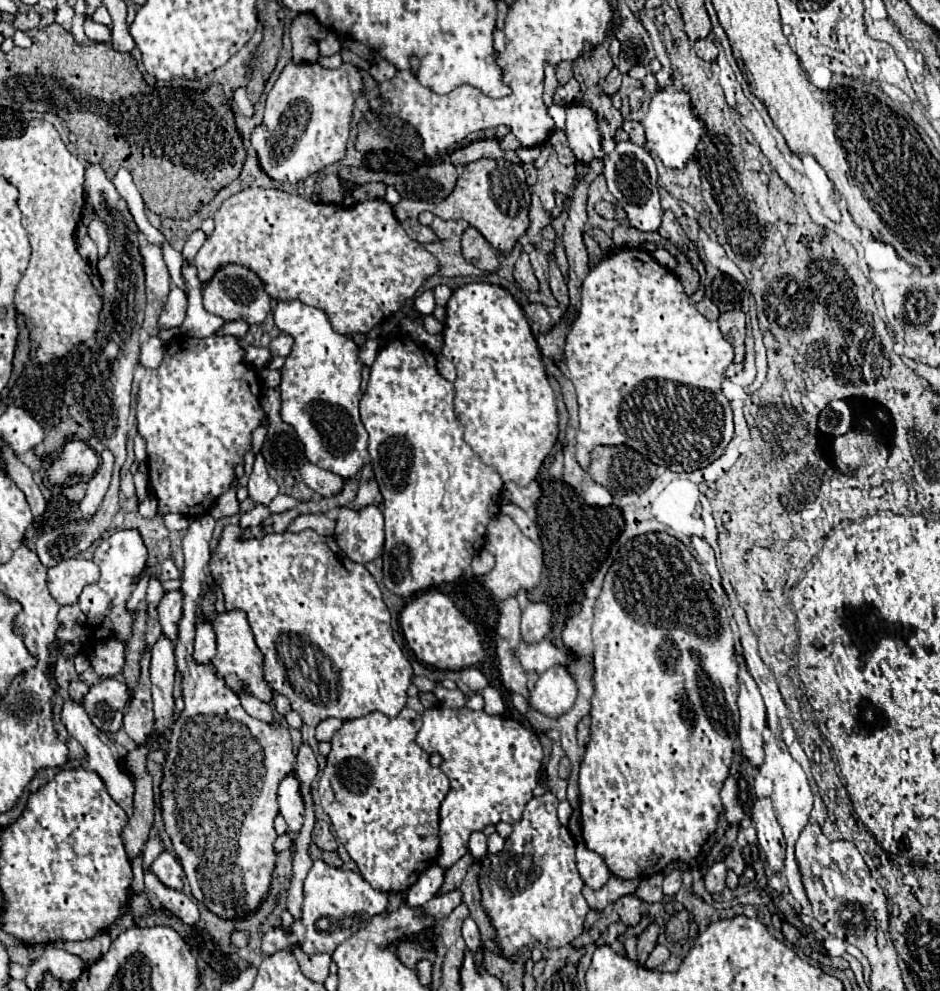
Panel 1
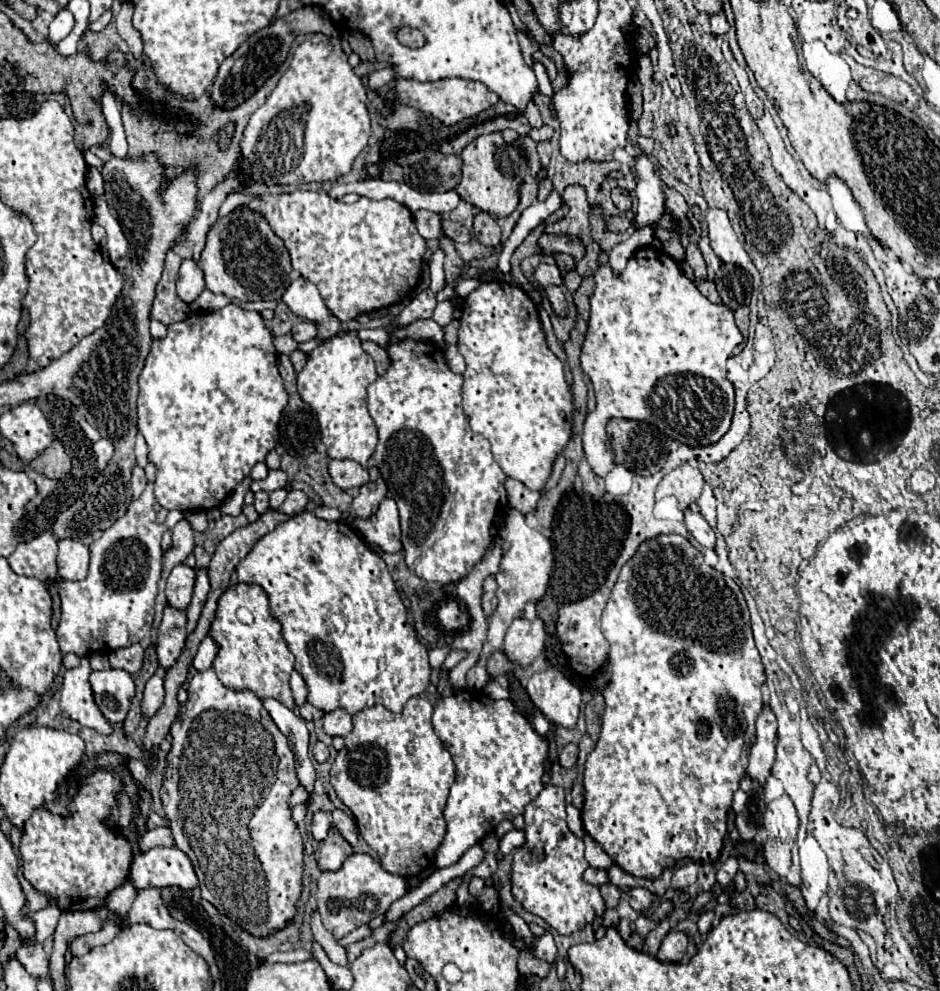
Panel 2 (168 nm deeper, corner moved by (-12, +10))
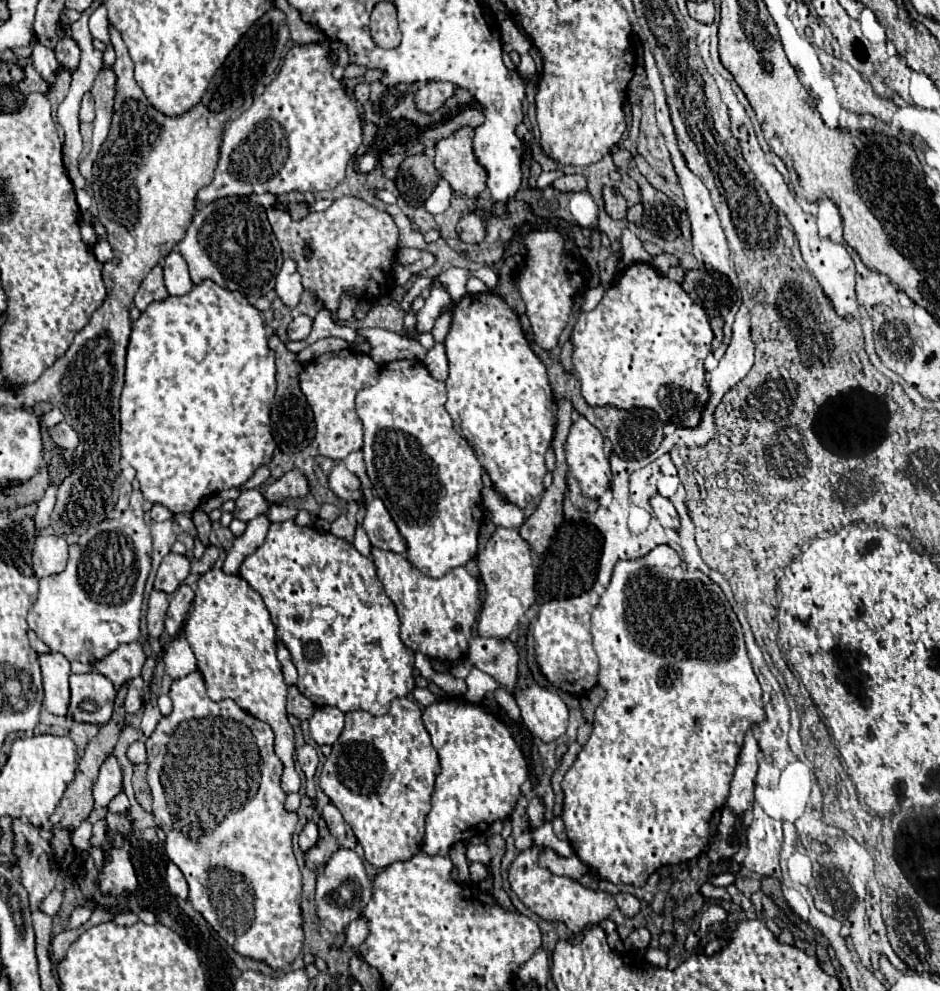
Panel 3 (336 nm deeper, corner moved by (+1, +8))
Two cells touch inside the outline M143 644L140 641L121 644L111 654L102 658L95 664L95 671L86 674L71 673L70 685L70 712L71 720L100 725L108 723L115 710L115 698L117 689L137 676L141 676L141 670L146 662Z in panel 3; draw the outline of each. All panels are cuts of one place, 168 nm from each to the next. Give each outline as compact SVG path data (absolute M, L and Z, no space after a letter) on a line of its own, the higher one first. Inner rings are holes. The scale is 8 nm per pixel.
M140 641L121 644L111 654L95 664L95 671L100 672L119 689L128 681L141 676L141 670L146 662L143 644Z
M98 671L71 673L71 720L100 725L108 723L115 710L117 689L114 683Z

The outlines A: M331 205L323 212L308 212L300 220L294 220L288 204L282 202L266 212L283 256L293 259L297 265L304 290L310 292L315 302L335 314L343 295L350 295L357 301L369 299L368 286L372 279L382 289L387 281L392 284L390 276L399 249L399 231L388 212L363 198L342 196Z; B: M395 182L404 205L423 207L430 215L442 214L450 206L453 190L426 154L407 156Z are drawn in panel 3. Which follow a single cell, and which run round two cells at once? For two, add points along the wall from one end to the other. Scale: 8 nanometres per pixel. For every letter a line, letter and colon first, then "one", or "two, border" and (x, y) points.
A: one
B: two, border (440, 176), (433, 190), (422, 203), (423, 206)

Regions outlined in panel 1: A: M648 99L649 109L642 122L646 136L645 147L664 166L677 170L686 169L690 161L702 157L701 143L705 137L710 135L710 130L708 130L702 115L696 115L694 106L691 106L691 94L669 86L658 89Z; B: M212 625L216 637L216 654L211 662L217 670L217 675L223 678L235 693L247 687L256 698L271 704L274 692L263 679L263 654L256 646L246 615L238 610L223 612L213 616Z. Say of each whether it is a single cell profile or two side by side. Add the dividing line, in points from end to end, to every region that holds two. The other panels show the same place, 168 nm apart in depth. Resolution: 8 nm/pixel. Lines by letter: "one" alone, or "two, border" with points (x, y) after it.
A: one
B: one

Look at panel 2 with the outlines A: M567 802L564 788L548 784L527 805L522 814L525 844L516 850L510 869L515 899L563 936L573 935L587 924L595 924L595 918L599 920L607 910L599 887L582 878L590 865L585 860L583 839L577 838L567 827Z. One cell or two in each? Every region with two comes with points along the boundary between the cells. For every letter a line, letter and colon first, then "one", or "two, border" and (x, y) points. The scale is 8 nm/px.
A: one

